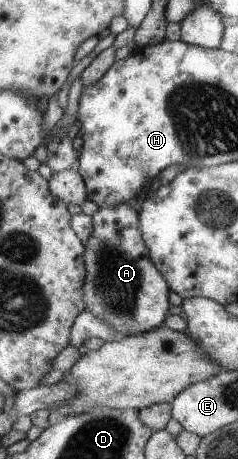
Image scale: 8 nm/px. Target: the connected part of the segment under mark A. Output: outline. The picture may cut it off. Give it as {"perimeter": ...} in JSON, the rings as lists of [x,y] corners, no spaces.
{"perimeter":[[[130,204],[99,208],[93,214],[94,232],[85,245],[88,276],[84,285],[87,310],[122,336],[144,334],[164,326],[170,310],[171,285],[156,268],[140,230],[140,214]]]}

